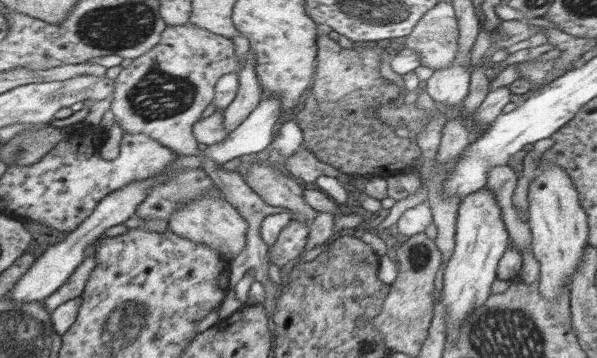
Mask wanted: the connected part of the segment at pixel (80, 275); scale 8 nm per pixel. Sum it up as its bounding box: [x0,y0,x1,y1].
[42,254,96,311]

